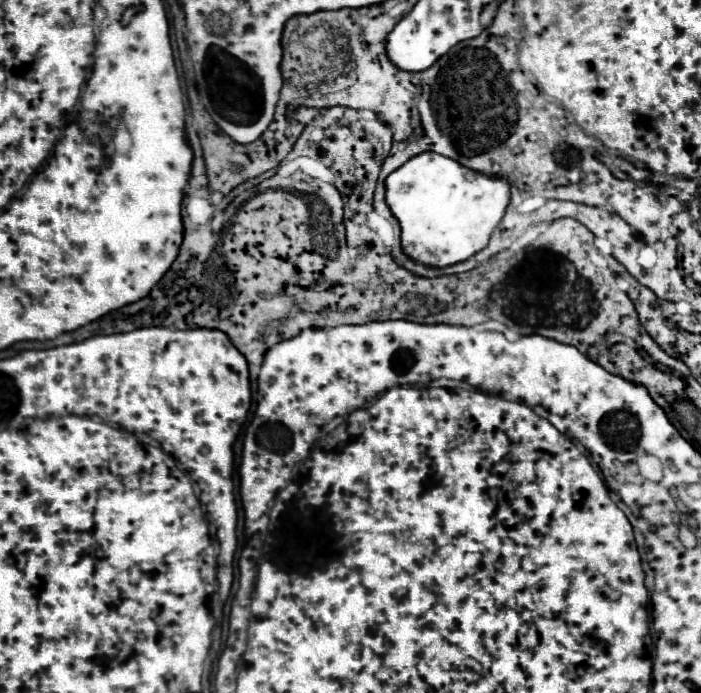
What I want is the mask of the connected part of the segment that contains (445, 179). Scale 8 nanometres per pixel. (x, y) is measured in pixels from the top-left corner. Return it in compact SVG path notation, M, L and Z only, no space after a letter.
M423 152L407 160L401 168L385 178L385 202L401 226L403 252L423 266L445 268L471 258L487 246L491 232L501 222L509 204L509 182L493 180L485 174L465 168L463 164L457 164L455 160L449 160L447 156Z

